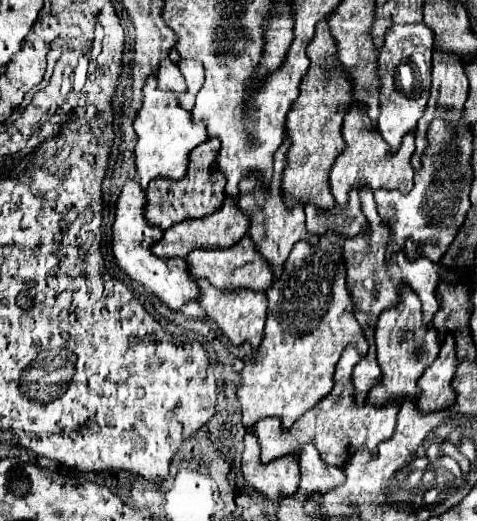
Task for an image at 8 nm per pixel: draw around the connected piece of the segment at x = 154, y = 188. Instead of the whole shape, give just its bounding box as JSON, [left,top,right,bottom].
[146,138,226,230]

